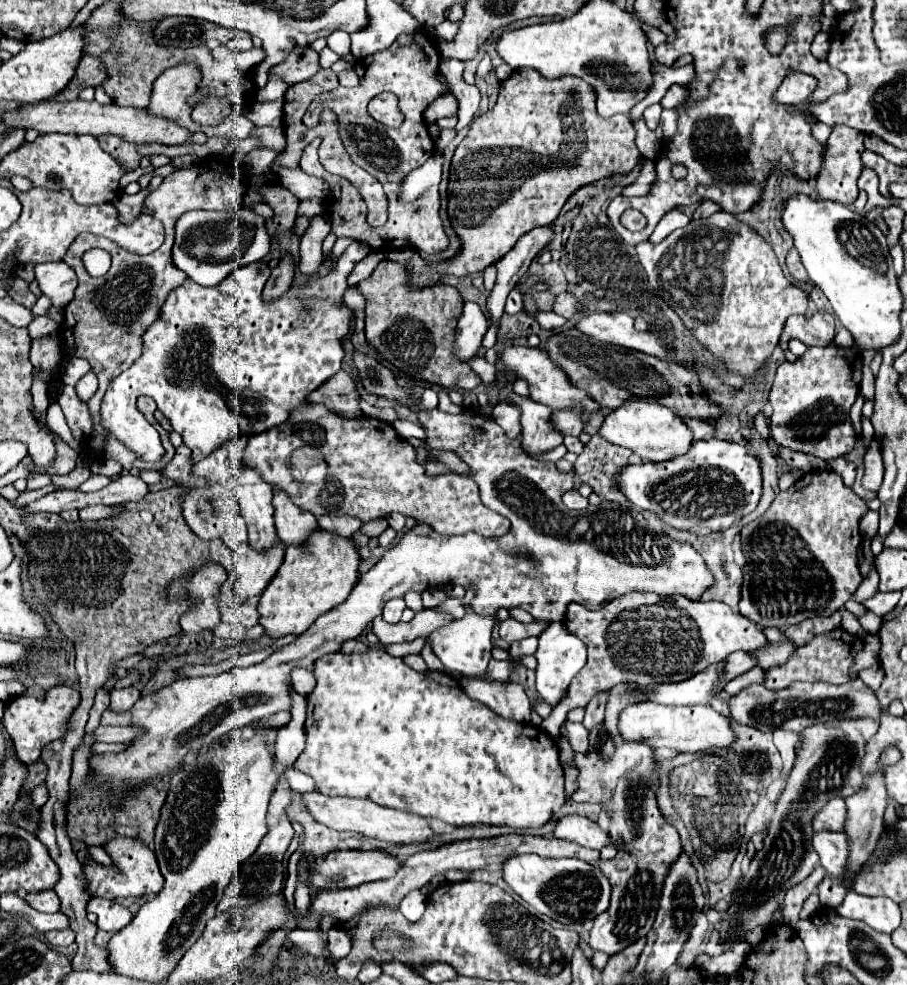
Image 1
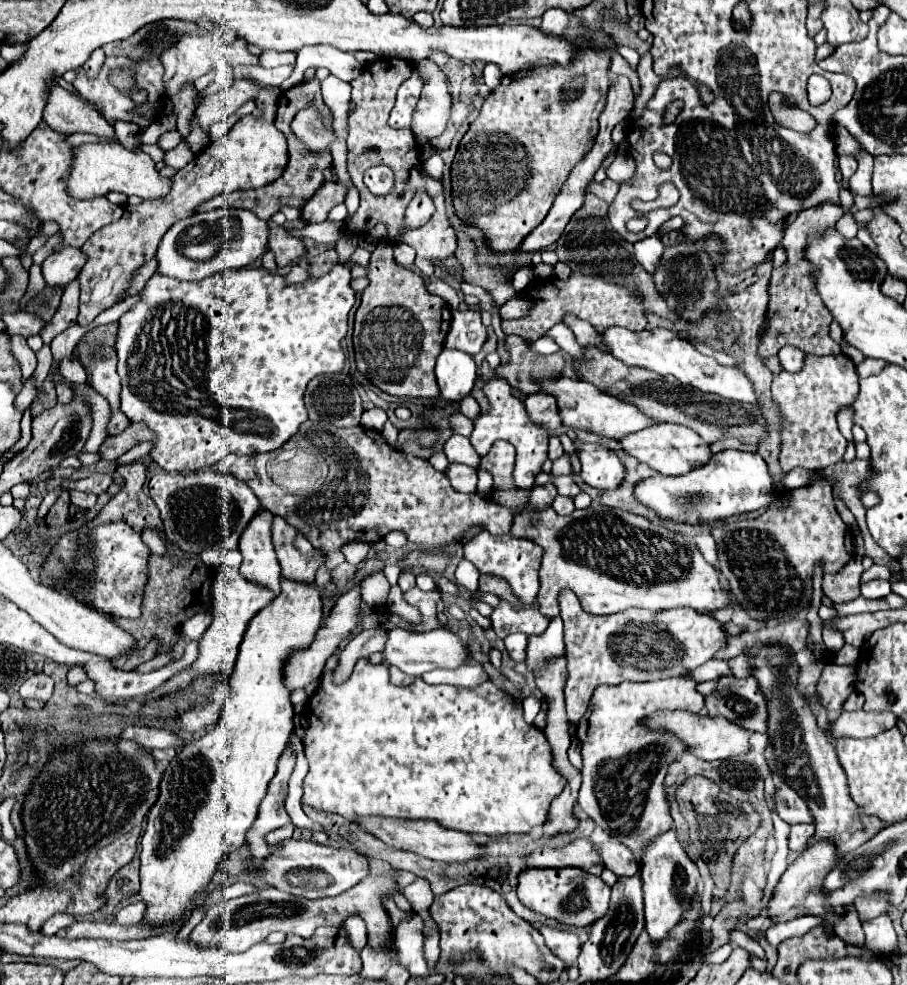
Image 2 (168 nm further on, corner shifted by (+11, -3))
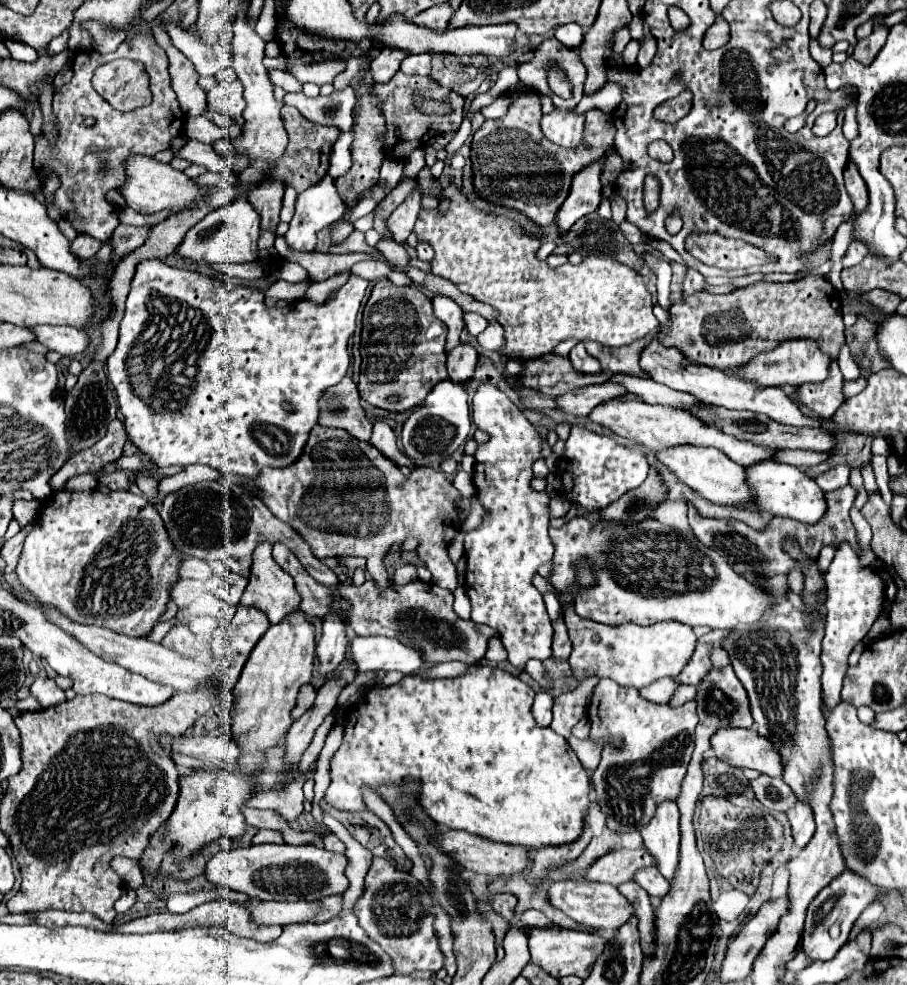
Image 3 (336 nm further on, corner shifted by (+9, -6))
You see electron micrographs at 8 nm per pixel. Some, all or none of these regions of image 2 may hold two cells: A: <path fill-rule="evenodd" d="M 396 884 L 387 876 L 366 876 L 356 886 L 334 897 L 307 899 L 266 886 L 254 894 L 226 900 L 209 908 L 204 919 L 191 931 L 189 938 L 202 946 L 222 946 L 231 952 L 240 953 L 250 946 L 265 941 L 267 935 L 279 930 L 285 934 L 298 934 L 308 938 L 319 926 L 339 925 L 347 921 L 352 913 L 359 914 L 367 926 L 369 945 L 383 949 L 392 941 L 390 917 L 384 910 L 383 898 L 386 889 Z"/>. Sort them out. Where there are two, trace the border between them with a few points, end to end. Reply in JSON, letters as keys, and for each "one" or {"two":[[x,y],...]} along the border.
{"A":"one"}

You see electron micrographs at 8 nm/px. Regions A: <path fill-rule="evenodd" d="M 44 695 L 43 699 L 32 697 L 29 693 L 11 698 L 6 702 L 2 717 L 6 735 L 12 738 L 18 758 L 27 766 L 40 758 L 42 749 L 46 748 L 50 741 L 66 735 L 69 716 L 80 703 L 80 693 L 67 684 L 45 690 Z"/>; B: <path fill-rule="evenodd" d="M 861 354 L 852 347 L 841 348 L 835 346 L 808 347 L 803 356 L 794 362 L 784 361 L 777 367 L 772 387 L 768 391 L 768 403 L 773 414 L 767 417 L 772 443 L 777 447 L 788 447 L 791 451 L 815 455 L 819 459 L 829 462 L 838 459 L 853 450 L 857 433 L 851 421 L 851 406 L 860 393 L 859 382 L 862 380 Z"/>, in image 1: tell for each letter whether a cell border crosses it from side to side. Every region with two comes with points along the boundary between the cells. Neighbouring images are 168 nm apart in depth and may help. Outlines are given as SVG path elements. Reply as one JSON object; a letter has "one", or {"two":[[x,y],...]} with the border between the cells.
{"A":"one","B":"one"}

